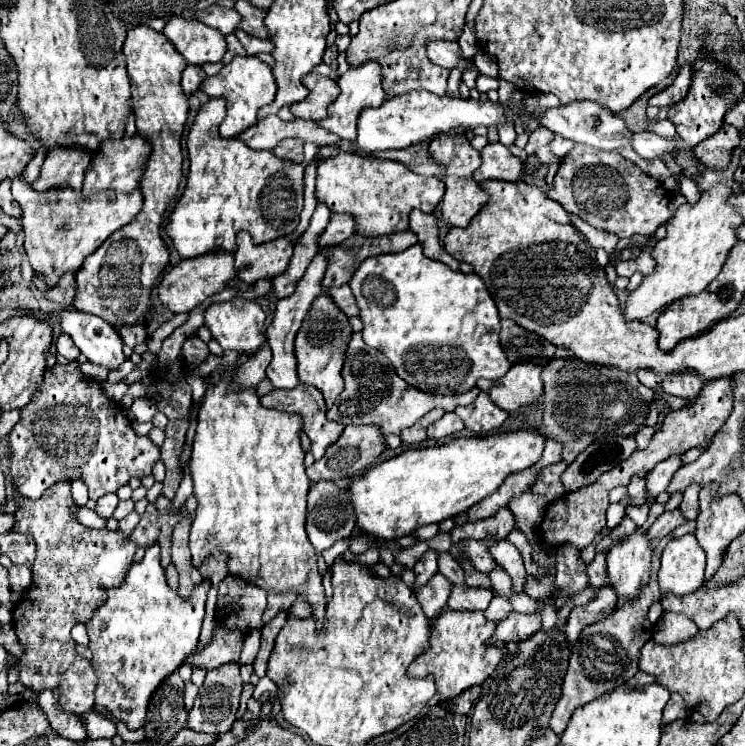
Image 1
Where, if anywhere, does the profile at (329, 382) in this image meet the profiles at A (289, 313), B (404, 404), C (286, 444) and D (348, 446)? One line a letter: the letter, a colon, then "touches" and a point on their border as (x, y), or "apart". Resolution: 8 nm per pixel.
A: touches (296, 334)
B: touches (341, 372)
C: apart
D: apart

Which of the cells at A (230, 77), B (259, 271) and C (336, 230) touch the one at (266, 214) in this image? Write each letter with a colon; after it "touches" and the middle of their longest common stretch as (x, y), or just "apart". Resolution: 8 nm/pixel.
A: touches (223, 119)
B: touches (252, 239)
C: apart

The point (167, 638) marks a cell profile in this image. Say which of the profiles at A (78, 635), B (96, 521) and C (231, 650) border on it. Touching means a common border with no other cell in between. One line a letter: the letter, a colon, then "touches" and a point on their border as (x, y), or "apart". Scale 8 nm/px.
A: touches (87, 633)
B: apart
C: touches (189, 655)

